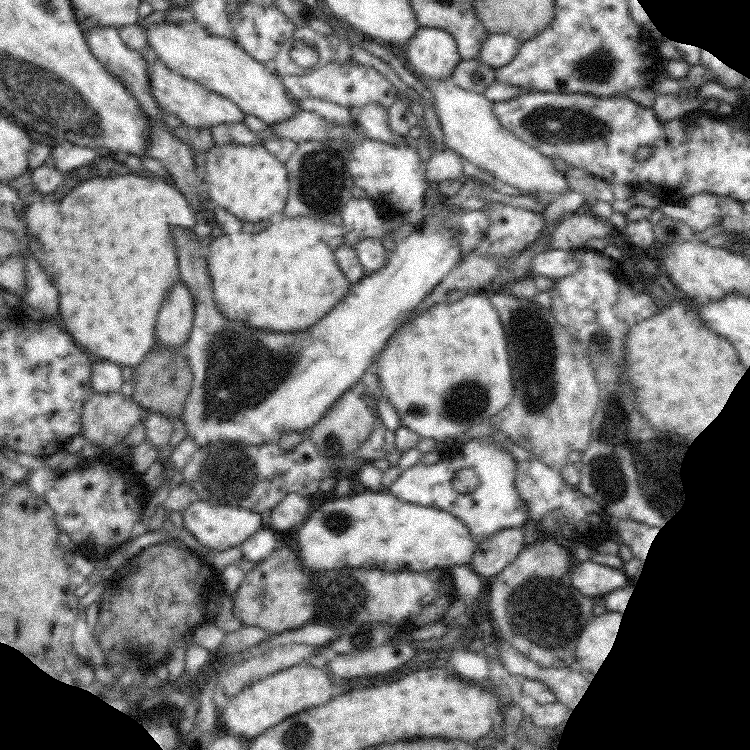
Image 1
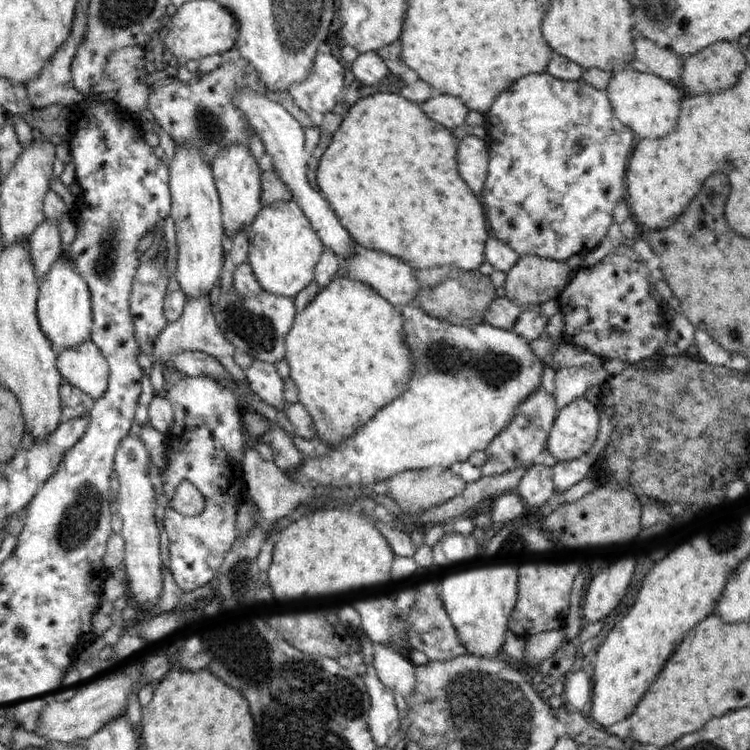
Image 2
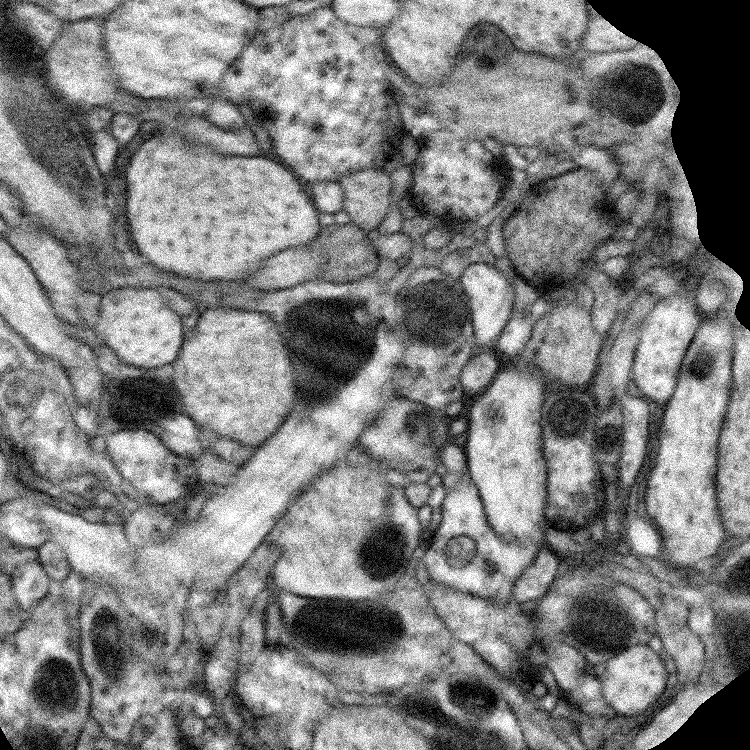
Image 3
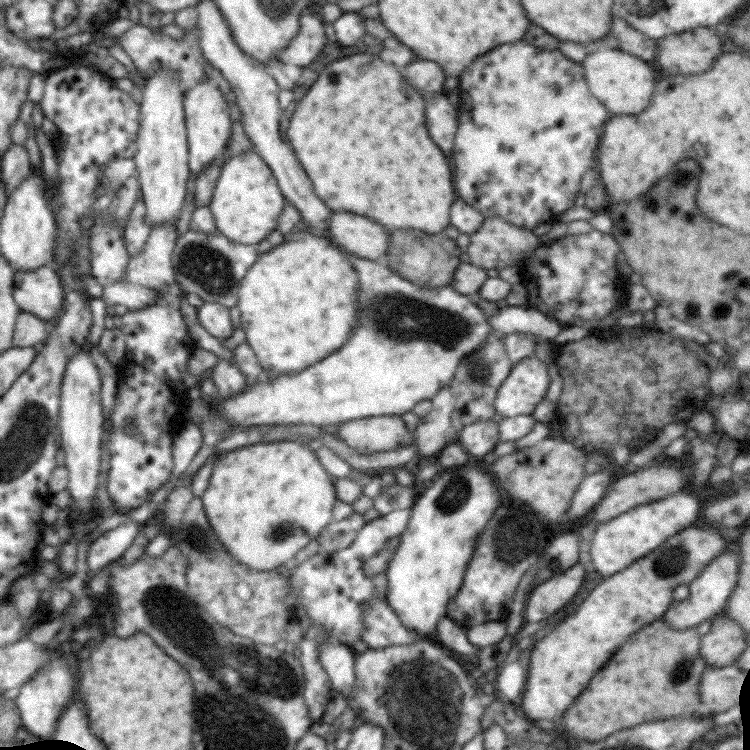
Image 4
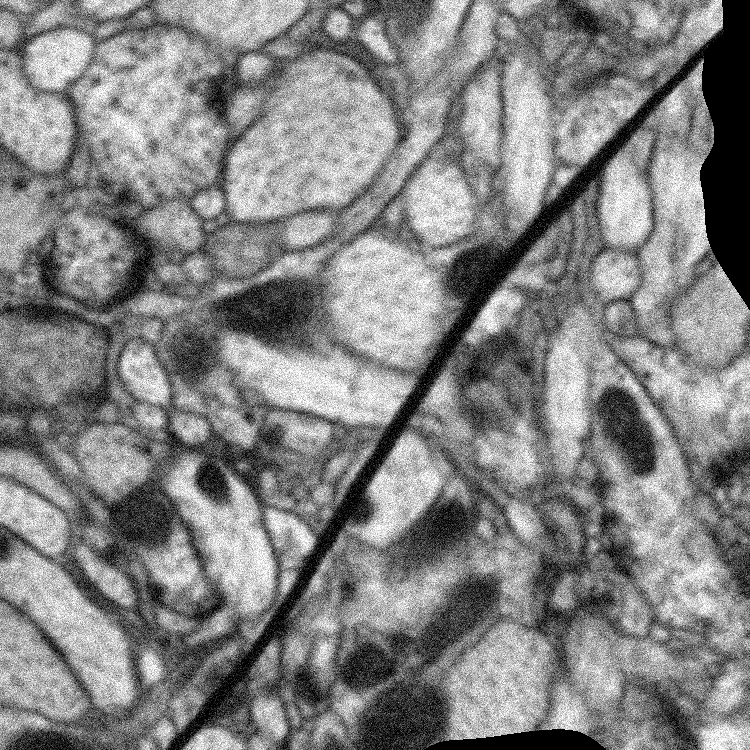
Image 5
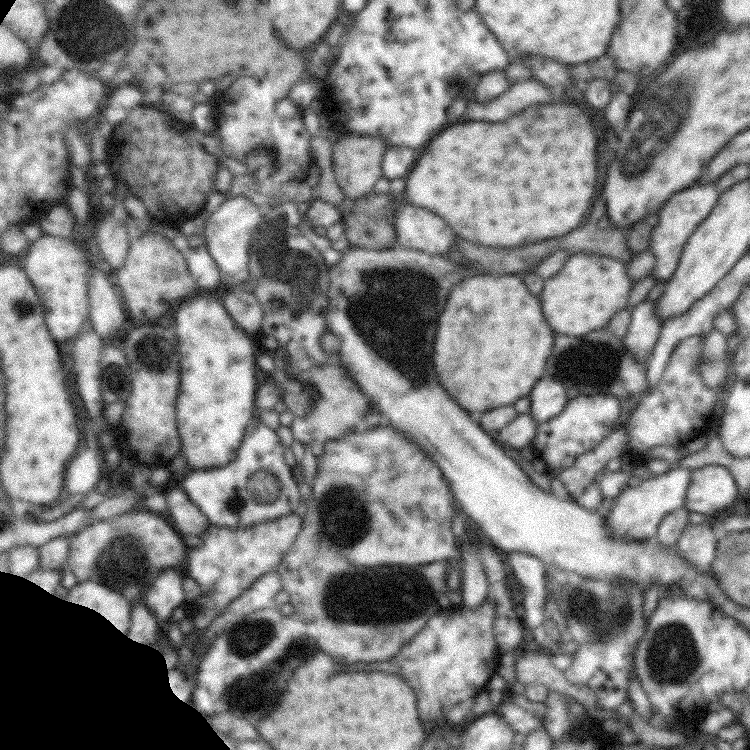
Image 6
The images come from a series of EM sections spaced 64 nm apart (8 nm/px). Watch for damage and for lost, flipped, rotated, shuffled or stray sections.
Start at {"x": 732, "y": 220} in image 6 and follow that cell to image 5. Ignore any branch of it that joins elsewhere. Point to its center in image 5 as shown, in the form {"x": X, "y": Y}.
{"x": 526, "y": 167}

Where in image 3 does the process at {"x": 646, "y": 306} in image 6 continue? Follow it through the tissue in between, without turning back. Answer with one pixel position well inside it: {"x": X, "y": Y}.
{"x": 88, "y": 380}

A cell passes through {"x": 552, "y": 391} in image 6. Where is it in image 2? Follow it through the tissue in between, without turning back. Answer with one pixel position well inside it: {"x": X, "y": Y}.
{"x": 264, "y": 380}

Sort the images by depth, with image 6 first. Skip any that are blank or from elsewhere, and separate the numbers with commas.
6, 3, 1, 5, 4, 2

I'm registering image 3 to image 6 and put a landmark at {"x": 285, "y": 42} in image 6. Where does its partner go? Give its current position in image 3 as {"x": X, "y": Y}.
{"x": 434, "y": 74}

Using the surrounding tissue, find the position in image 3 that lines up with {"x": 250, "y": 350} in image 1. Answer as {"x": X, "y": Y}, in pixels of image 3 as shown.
{"x": 315, "y": 344}

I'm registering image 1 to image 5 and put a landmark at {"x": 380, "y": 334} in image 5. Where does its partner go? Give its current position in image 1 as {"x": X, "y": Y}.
{"x": 302, "y": 302}

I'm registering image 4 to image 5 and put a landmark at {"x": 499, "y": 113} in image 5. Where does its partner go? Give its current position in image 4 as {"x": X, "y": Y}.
{"x": 186, "y": 109}

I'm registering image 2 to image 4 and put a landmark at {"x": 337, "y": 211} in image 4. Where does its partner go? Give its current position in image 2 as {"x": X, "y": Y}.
{"x": 370, "y": 253}

